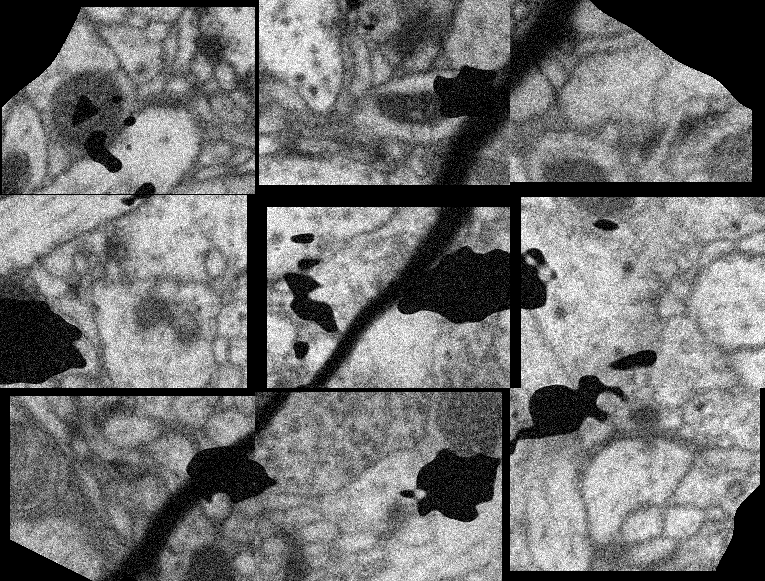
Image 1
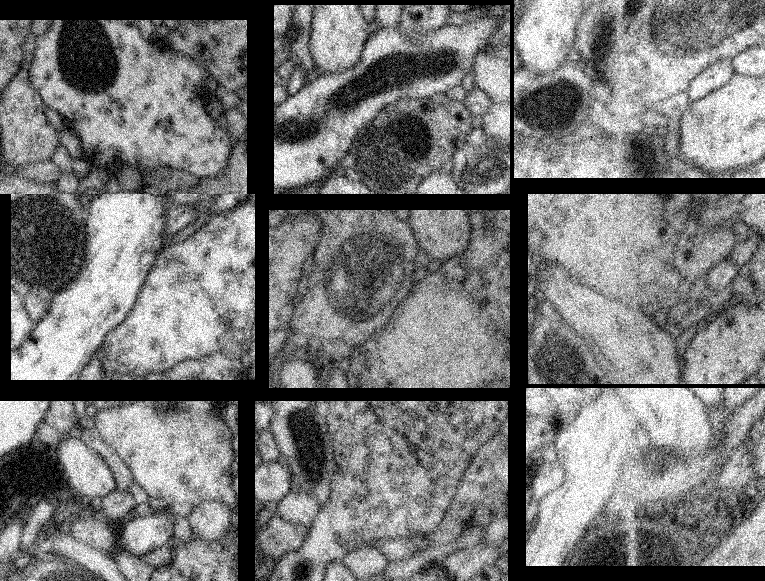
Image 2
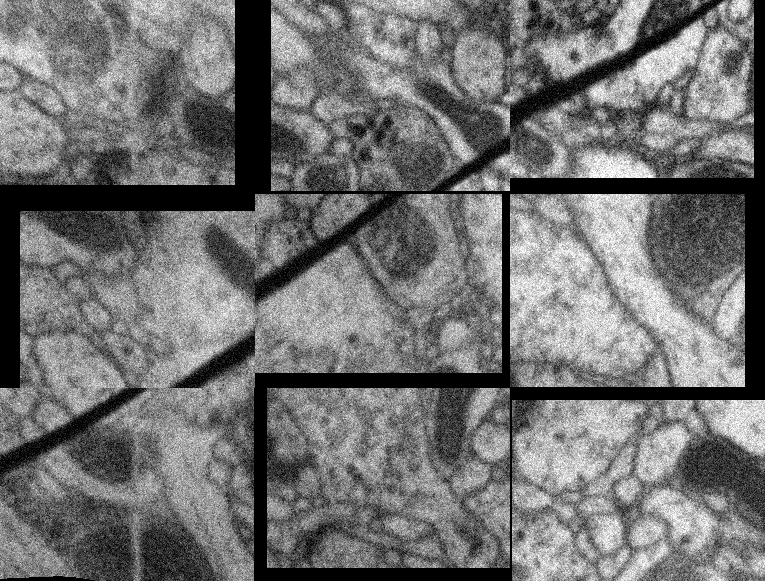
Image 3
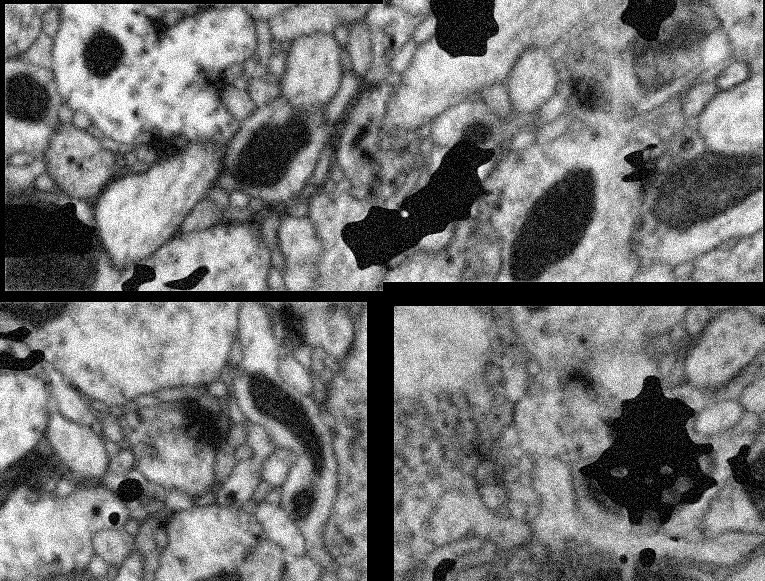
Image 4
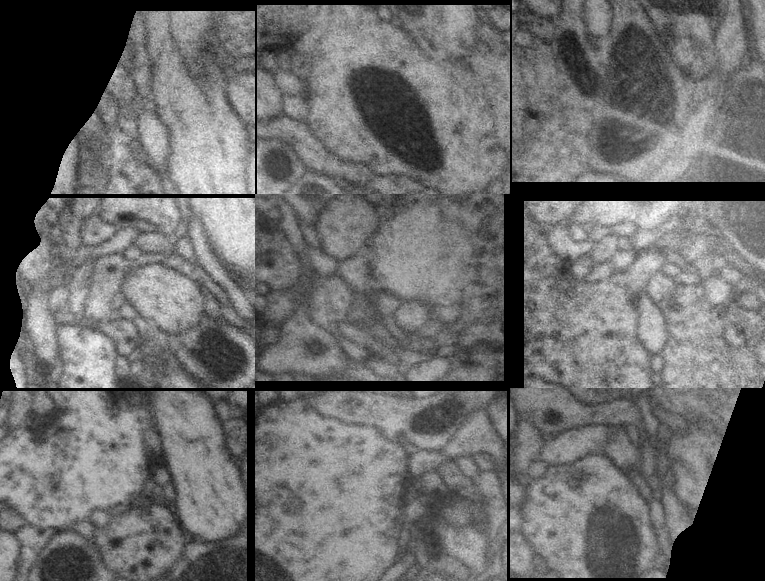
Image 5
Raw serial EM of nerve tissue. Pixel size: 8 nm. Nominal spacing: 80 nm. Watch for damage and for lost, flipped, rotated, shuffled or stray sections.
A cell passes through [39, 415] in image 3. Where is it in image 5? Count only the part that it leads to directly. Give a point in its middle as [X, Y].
[598, 11]

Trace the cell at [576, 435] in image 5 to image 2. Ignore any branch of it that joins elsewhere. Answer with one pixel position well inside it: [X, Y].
[299, 508]

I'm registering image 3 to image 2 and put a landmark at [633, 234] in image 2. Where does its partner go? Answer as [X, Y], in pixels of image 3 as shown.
[177, 267]

